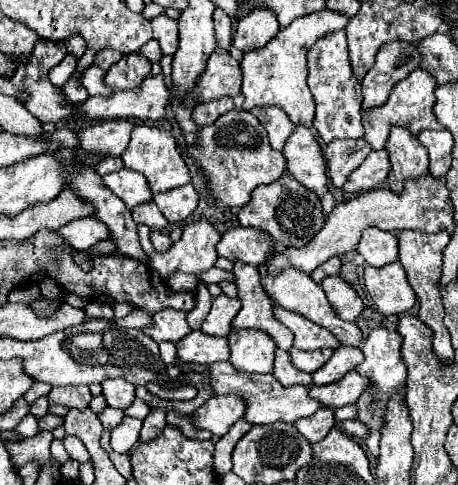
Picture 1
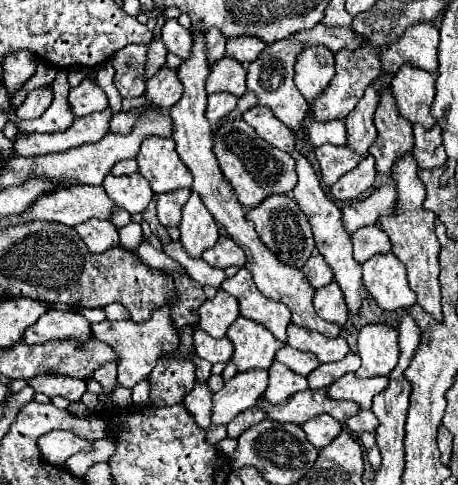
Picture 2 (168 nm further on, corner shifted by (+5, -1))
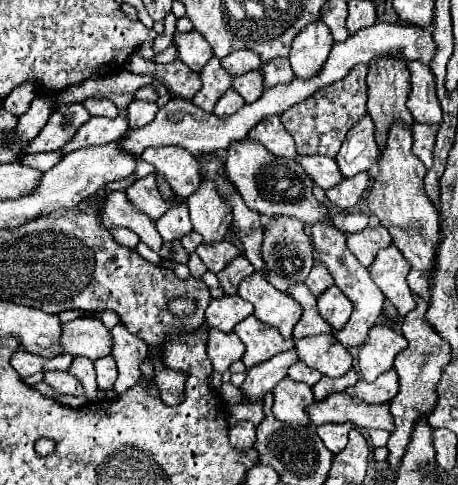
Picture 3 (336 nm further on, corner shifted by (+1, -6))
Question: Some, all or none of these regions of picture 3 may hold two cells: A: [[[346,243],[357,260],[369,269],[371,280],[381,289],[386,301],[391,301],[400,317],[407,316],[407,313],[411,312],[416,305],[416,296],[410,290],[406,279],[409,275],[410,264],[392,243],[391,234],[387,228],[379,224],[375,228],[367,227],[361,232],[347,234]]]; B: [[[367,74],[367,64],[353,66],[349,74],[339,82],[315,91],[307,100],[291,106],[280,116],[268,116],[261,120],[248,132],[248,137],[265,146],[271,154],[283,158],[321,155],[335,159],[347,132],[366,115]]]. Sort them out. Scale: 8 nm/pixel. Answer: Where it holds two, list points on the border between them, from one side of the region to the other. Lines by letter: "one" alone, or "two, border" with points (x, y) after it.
A: two, border (392, 243), (383, 247), (376, 254), (369, 268)
B: two, border (280, 116), (279, 119), (282, 126), (295, 144), (295, 153), (297, 155)

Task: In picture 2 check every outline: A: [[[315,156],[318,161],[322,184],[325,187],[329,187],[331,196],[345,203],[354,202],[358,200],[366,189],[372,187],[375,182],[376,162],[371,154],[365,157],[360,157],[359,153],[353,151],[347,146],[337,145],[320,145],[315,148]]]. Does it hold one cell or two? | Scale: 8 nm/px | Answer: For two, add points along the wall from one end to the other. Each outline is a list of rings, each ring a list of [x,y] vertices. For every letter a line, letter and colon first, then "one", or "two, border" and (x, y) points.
A: two, border (362, 157), (352, 169), (343, 174), (329, 187)

